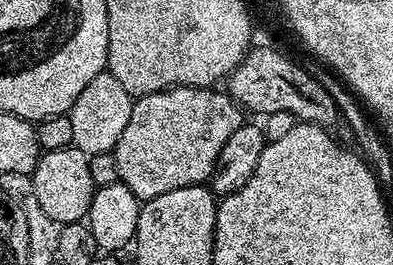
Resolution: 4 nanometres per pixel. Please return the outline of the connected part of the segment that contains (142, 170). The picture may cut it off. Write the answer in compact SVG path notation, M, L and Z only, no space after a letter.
M176 85L156 93L146 93L132 104L129 123L125 131L121 131L121 139L117 139L113 152L119 180L129 187L129 191L133 191L140 202L165 195L165 191L177 191L177 187L202 185L215 172L217 155L221 155L225 139L229 139L229 135L233 135L238 125L245 121L244 110L234 101L230 92L218 93L217 90L215 87Z

